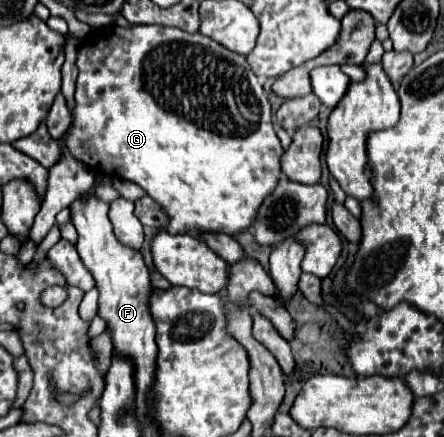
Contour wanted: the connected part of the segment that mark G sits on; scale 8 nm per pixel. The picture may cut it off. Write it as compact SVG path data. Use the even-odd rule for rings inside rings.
M136 24L132 28L108 26L108 28L102 28L100 32L98 30L90 32L84 38L84 42L80 44L76 66L78 66L78 80L76 80L74 124L70 128L70 134L64 136L72 156L82 160L92 170L102 172L104 176L126 178L126 180L142 186L146 190L146 194L152 196L170 216L170 226L166 226L166 230L170 234L192 232L196 238L200 238L200 234L204 234L204 232L222 232L222 234L234 236L234 234L244 232L252 226L252 220L258 214L258 206L276 188L278 176L282 174L280 156L284 150L280 146L280 140L278 140L274 128L272 128L270 102L268 102L264 88L258 82L256 74L250 70L246 56L226 50L222 44L214 42L212 38L208 38L200 32L190 34L190 32L160 26L160 24Z

